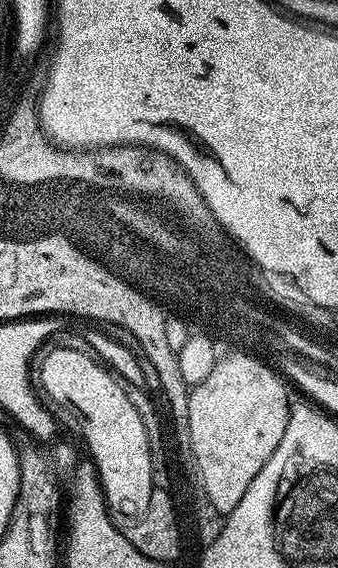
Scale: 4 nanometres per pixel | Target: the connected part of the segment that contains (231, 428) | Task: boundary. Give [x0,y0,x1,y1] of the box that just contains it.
[185,355,292,517]

